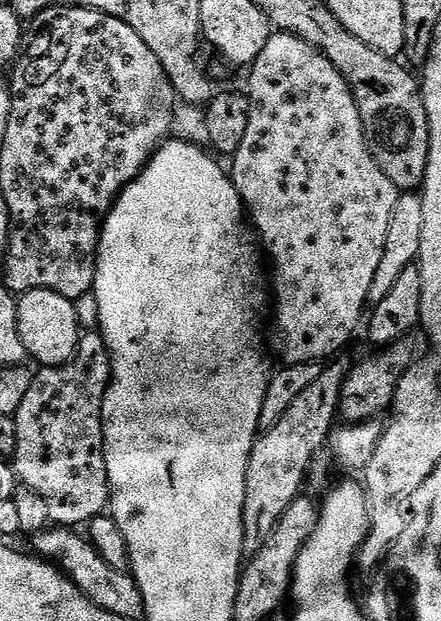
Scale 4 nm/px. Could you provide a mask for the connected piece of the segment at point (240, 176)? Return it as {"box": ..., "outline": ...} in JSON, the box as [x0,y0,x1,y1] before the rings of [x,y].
{"box":[229,33,401,364],"outline":[[[282,33],[272,34],[265,49],[261,49],[261,53],[254,63],[250,64],[250,71],[251,76],[248,77],[247,88],[245,88],[245,94],[251,100],[249,125],[245,128],[245,138],[241,141],[237,153],[230,160],[229,174],[235,183],[237,193],[243,199],[243,206],[253,224],[254,234],[257,236],[266,258],[268,255],[272,265],[275,266],[273,307],[275,303],[275,319],[279,322],[280,333],[283,334],[283,340],[279,343],[279,355],[283,358],[282,362],[289,364],[327,361],[338,356],[342,352],[339,350],[350,341],[351,334],[358,327],[360,330],[361,320],[364,318],[365,308],[368,306],[369,285],[373,285],[373,273],[377,273],[377,265],[381,265],[381,253],[385,253],[385,236],[389,234],[389,217],[393,213],[393,205],[397,205],[401,192],[399,188],[392,185],[389,177],[385,177],[385,173],[381,173],[377,161],[372,157],[371,150],[367,147],[367,138],[361,125],[361,113],[357,109],[355,98],[345,77],[317,48],[301,41],[301,37]]]}

